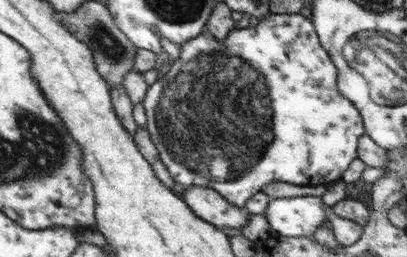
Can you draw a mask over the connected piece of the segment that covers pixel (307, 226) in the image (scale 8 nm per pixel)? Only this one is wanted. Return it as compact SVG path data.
M321 196L286 197L270 199L264 211L274 234L288 237L312 238L318 227L328 219Z

